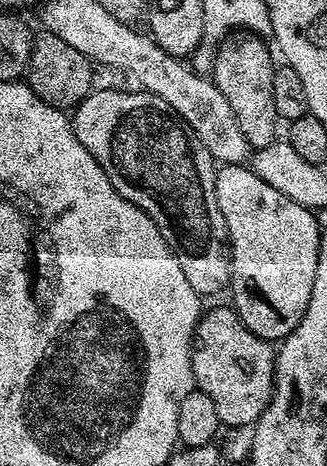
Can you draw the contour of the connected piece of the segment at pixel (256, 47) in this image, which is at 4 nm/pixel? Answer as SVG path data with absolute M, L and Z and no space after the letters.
M255 33L228 34L218 44L209 72L225 101L229 101L229 109L233 109L233 117L237 117L237 125L241 133L245 133L245 141L252 149L268 147L276 142L275 123L280 122L273 105L273 73L277 63L271 60L272 48L267 48L259 39L262 38Z

